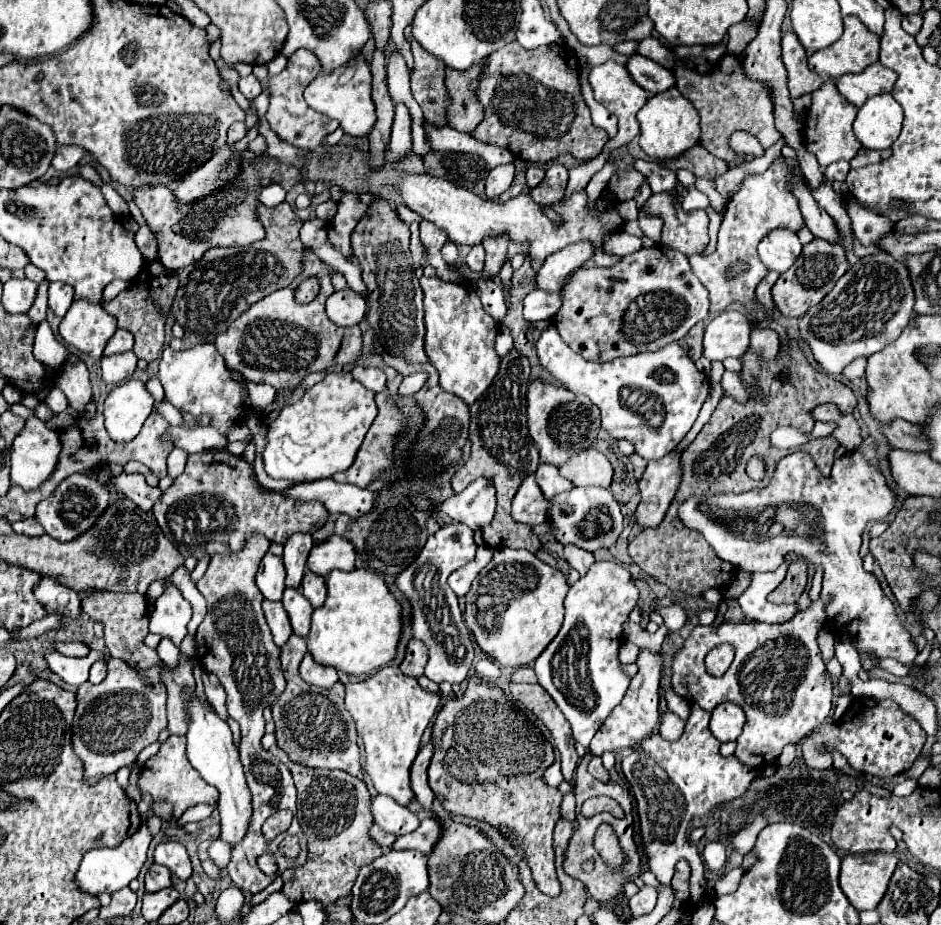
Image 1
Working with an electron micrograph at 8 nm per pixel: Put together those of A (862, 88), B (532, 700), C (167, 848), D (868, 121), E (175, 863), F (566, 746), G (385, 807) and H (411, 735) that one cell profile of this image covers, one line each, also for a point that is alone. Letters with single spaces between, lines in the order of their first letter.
A
B F
C E
D
G
H

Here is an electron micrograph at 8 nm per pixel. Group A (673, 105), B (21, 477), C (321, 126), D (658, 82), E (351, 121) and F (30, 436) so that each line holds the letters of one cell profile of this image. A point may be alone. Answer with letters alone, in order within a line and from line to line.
A
B F
C
D
E

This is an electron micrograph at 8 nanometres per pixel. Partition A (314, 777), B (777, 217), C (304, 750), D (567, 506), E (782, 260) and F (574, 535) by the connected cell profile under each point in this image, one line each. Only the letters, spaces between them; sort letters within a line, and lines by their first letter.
A
B
C
D F
E

